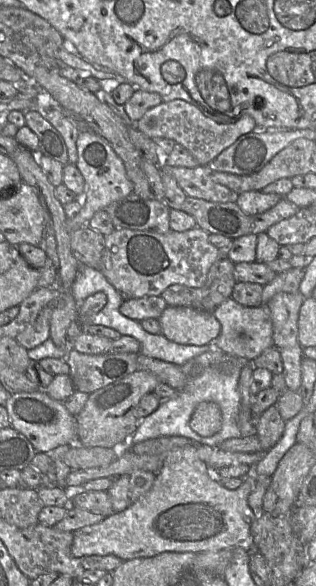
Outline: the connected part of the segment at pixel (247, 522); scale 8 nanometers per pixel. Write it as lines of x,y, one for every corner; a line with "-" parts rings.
195,445
175,448
164,456
163,466
156,474
152,488
139,500
121,512
105,517
100,523
73,532
71,553
74,557
115,555
122,561
149,558
165,552
217,552
238,546
251,547
251,526
257,519
248,504
258,475
251,465
242,485
236,490
226,489
213,475
211,468
200,459

